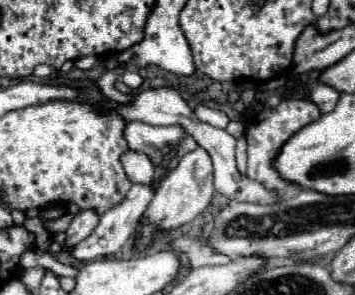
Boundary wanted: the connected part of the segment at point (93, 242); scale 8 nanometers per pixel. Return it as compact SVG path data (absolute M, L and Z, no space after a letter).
M133 184L131 190L127 192L125 200L119 202L117 206L109 208L105 214L101 214L101 220L99 220L99 226L85 238L81 240L79 244L75 244L73 248L69 248L69 254L75 258L75 260L81 260L81 262L87 262L87 260L93 260L97 256L109 256L109 254L115 254L137 230L137 222L141 218L141 214L145 212L147 204L151 202L153 198L153 192L155 192L157 184Z

